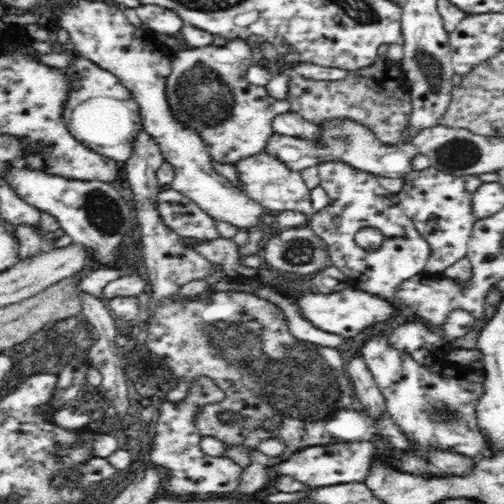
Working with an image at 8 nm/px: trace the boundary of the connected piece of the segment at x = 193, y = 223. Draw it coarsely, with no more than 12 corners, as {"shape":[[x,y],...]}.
{"shape":[[165,187],[164,224],[180,237],[219,237],[218,220],[190,197]]}

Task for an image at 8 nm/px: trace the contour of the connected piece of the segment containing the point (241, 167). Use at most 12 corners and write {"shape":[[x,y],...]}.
{"shape":[[265,151],[238,160],[243,194],[269,211],[315,213],[299,171]]}

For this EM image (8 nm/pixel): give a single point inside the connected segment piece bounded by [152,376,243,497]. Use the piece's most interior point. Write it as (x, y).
(178, 443)

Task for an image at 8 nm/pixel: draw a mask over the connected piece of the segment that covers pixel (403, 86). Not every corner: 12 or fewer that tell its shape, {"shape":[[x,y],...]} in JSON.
{"shape":[[387,56],[340,80],[292,72],[289,110],[321,126],[350,119],[403,140],[413,106]]}

